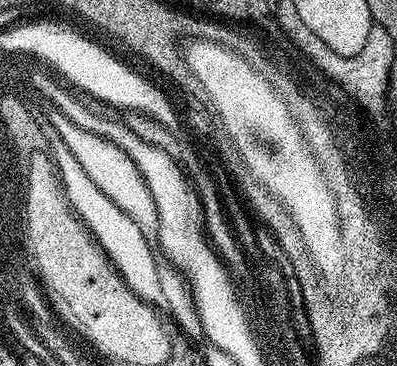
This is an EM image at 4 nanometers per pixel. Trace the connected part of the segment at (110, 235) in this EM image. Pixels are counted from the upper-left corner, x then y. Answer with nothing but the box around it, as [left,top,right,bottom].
[53,139,167,309]

